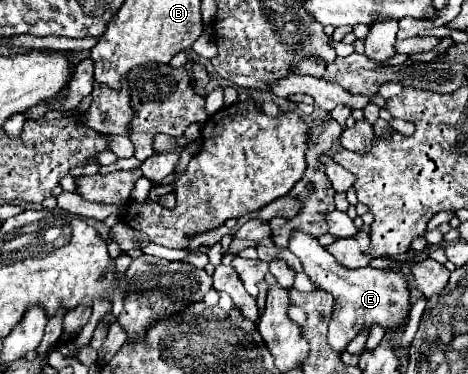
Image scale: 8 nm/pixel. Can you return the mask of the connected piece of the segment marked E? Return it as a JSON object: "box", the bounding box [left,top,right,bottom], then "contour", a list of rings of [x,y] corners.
{"box":[287,230,411,352],"contour":[[[301,230],[291,232],[287,248],[301,260],[309,280],[317,288],[333,294],[335,298],[335,310],[329,322],[329,346],[335,352],[343,352],[345,346],[355,338],[355,334],[359,334],[359,330],[369,328],[373,324],[381,324],[391,330],[401,328],[401,322],[405,320],[407,310],[411,306],[409,288],[407,288],[407,280],[403,278],[403,274],[395,270],[375,270],[369,266],[349,270],[337,264],[337,260],[317,242],[317,238]]]}

